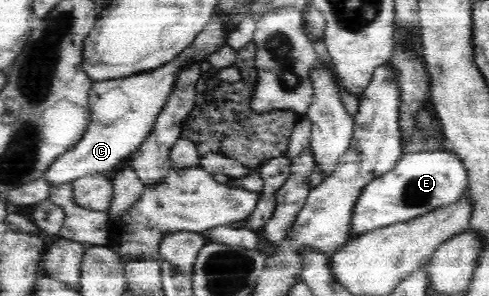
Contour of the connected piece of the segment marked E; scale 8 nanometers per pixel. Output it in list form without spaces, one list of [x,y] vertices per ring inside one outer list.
[[[425,151],[403,155],[399,162],[386,172],[371,180],[359,193],[359,199],[355,201],[355,207],[351,209],[351,231],[348,232],[348,241],[362,237],[370,231],[378,230],[399,222],[411,221],[415,217],[425,215],[429,211],[435,211],[444,204],[455,203],[457,199],[468,189],[467,171],[462,160],[452,151]]]

